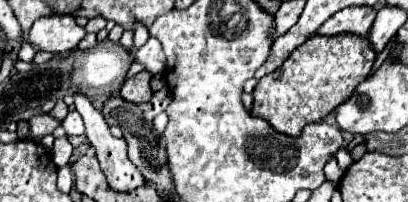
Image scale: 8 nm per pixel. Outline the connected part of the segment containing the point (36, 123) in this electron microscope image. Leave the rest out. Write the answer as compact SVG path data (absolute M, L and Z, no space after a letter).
M41 113L35 115L29 120L29 136L27 136L27 138L40 142L44 136L52 134L60 125L61 122L51 118L49 114Z

